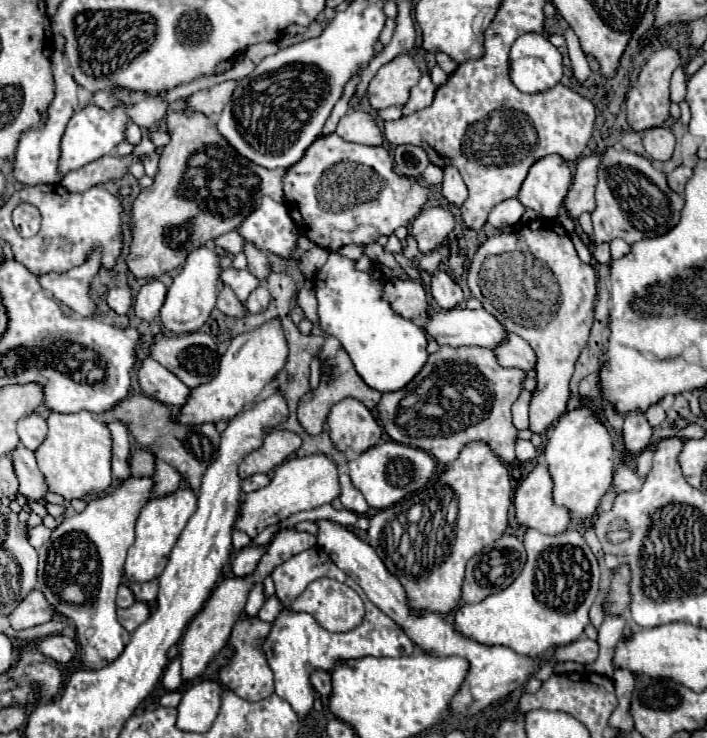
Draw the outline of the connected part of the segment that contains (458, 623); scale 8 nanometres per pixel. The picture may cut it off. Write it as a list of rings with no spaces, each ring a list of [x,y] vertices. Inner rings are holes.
[[[527,529],[523,545],[527,551],[527,561],[521,575],[507,589],[483,599],[481,603],[459,607],[455,611],[455,627],[479,643],[501,643],[523,655],[545,655],[549,649],[573,643],[583,635],[589,625],[589,609],[599,591],[601,573],[595,555],[577,529],[567,529],[561,535],[543,535],[535,529]]]

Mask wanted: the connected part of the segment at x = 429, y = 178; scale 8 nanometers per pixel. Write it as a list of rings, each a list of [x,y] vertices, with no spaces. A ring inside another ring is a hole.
[[[429,163],[429,167],[425,169],[423,177],[425,177],[425,183],[427,183],[427,185],[437,185],[437,183],[441,183],[441,179],[443,179],[443,169],[437,167],[437,165],[433,165],[433,163]]]

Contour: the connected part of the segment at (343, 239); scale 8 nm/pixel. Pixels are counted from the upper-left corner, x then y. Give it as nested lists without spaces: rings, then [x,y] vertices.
[[[335,133],[319,137],[303,159],[287,169],[283,191],[299,233],[331,251],[345,245],[369,245],[379,235],[391,235],[401,225],[407,227],[435,195],[435,187],[395,173],[387,149],[349,143]]]

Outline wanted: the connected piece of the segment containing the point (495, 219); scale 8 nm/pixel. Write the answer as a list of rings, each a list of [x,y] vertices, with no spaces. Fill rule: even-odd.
[[[507,199],[507,201],[499,203],[497,207],[493,207],[493,211],[489,213],[489,225],[513,227],[521,221],[523,213],[525,213],[525,207],[521,205],[519,199]]]

